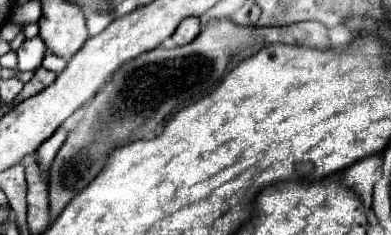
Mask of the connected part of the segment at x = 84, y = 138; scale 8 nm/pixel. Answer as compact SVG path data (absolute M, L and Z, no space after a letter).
M228 19L210 21L202 33L188 45L176 49L156 47L136 59L126 61L120 71L106 81L90 103L86 103L84 117L68 133L50 167L50 211L58 217L68 201L78 195L106 165L106 159L114 149L144 139L148 131L154 131L172 111L198 95L210 91L222 77L228 61L244 47L264 47L272 43L300 45L310 49L332 49L328 29L318 21L304 21L286 27L240 27Z

